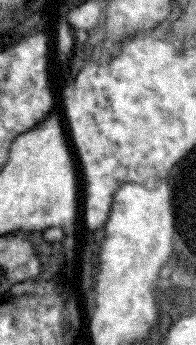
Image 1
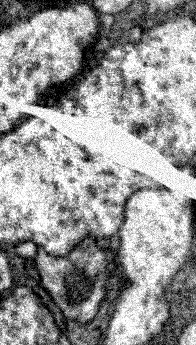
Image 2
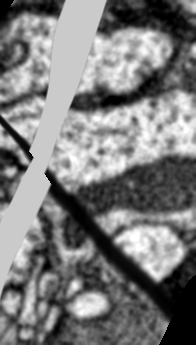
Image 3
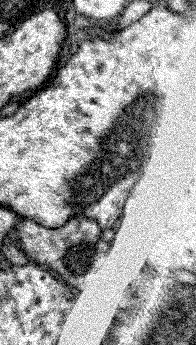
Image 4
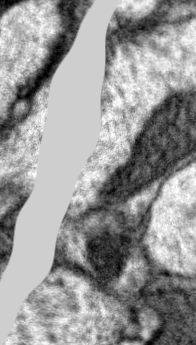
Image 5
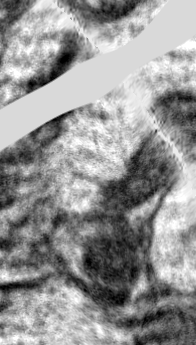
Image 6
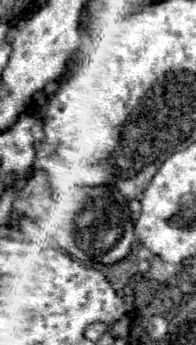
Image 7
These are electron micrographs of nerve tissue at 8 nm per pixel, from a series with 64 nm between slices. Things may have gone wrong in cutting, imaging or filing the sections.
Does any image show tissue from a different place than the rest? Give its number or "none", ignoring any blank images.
none

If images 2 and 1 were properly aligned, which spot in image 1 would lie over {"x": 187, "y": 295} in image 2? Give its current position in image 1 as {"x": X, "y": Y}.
{"x": 173, "y": 293}

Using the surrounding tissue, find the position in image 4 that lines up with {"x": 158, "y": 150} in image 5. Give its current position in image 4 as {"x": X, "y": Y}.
{"x": 129, "y": 147}

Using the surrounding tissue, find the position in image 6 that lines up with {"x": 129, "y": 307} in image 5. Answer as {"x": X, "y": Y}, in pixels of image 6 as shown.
{"x": 133, "y": 336}

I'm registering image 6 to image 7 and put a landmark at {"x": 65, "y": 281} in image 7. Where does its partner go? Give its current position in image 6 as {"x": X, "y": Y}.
{"x": 78, "y": 309}

